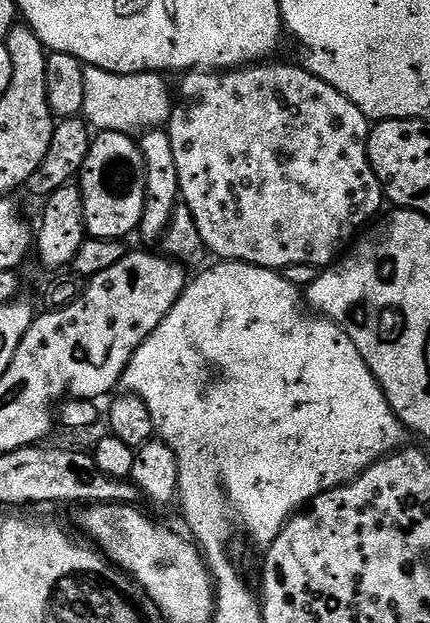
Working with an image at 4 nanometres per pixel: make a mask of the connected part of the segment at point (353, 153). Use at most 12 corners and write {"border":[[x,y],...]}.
{"border":[[306,67],[191,71],[165,126],[206,252],[326,267],[385,205]]}

